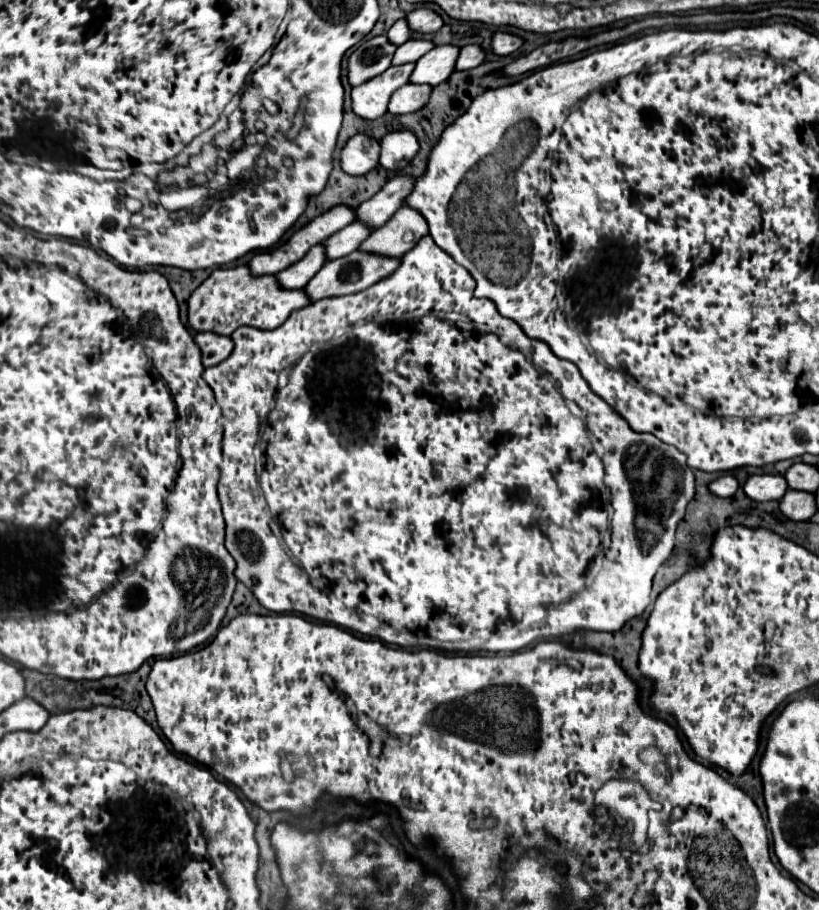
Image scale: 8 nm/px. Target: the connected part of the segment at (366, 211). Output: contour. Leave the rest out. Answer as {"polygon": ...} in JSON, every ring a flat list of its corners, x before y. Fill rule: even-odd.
{"polygon":[[396,175,370,201,364,201,362,205,358,205,356,221,362,221,372,231,380,229,392,217,392,213,398,207,402,207,402,197,406,197,406,193,410,193,412,187,414,187,412,177]]}

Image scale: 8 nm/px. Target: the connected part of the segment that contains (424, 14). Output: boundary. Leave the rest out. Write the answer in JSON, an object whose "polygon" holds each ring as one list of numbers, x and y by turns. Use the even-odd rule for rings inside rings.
{"polygon":[[420,7,420,9,414,9,412,13,408,13,406,21,408,21,408,27,418,33,436,33,442,27,440,15,426,7]]}

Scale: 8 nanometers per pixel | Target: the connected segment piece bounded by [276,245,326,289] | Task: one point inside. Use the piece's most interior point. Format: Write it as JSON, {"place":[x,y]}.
{"place":[296,277]}

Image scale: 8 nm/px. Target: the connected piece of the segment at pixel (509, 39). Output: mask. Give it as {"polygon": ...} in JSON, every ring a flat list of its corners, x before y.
{"polygon":[[496,33,492,37,492,51,496,55,510,55,514,53,518,47,522,45,522,39,516,37,516,35,510,35,510,33]]}

